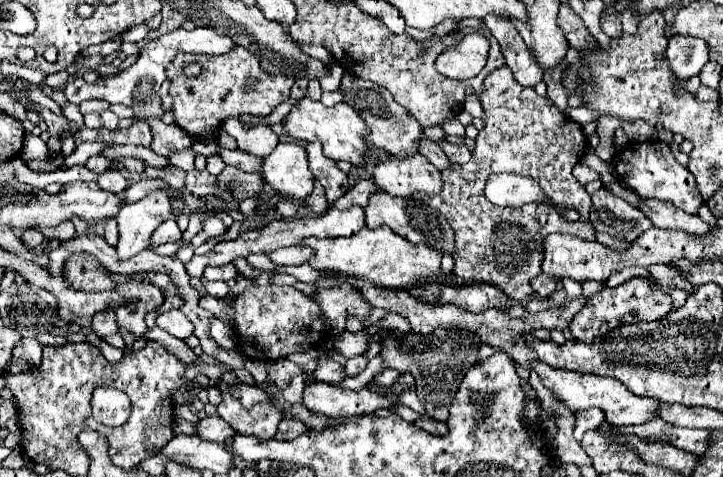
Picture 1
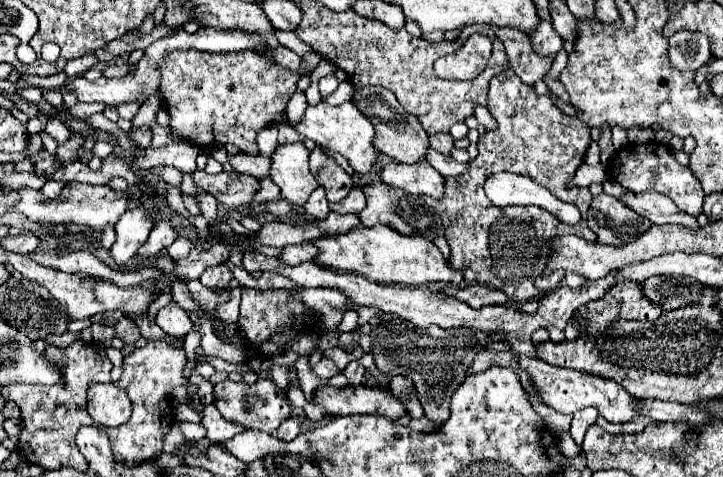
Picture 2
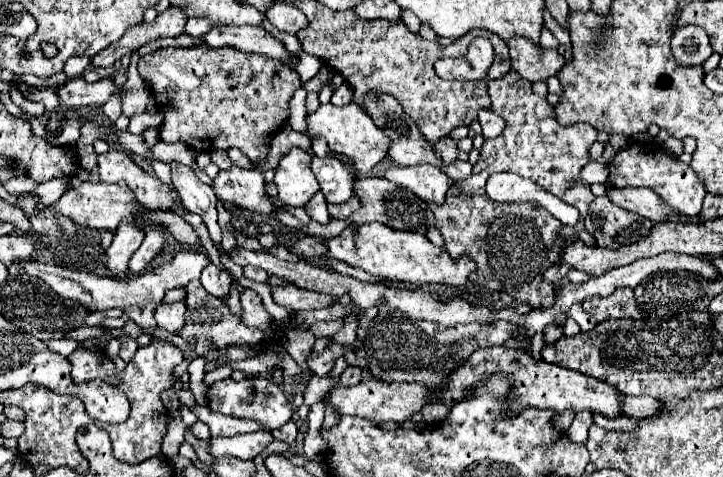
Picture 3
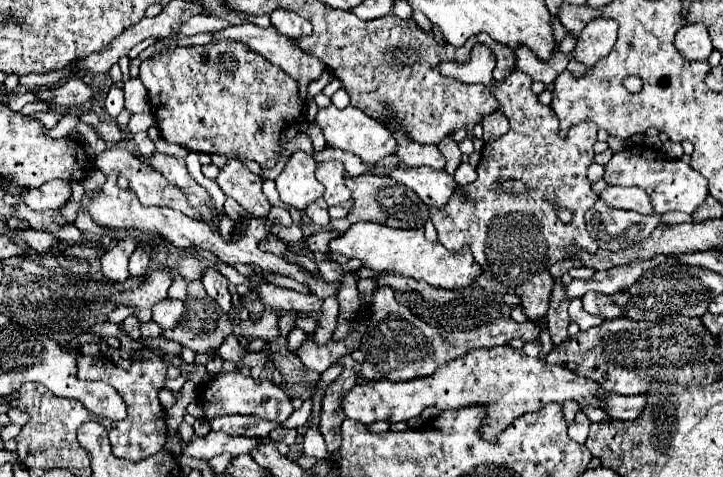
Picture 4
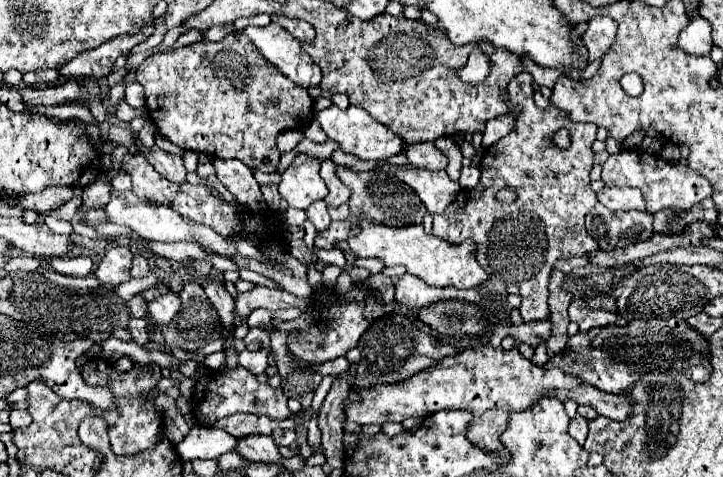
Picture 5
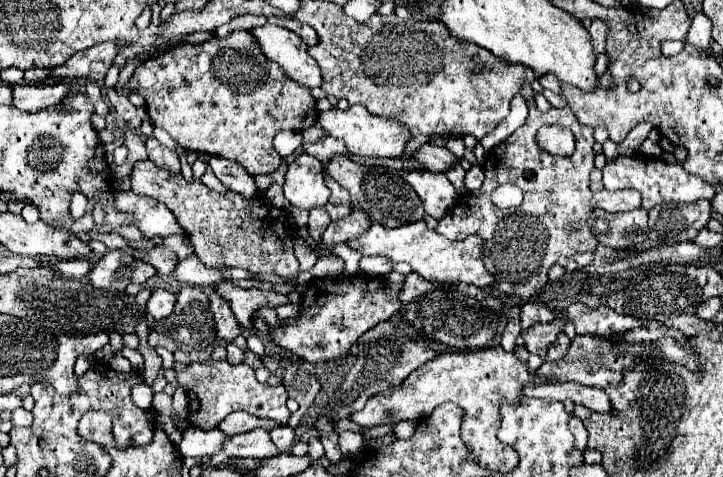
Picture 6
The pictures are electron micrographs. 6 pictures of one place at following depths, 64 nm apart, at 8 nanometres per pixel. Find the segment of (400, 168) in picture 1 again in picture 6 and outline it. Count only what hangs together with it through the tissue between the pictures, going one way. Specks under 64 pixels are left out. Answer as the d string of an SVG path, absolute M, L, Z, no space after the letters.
M404 170L400 172L402 180L406 180L416 194L420 196L426 212L434 218L440 218L452 208L458 192L454 184L446 178L444 172L430 172L430 170Z

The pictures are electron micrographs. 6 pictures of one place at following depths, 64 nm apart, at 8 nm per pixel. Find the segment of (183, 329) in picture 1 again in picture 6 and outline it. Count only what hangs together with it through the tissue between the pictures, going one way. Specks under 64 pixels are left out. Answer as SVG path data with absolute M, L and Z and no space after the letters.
M154 290L150 300L146 302L146 312L154 320L164 320L174 312L174 306L176 306L176 294L166 290Z

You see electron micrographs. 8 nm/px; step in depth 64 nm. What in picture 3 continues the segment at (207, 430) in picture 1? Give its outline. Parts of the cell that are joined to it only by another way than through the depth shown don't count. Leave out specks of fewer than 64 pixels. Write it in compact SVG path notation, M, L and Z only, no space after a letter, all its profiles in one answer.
M196 404L190 410L198 416L198 420L202 420L210 428L212 436L236 436L236 434L242 434L242 432L260 430L260 424L256 424L252 420L236 420L232 416L220 416L216 412L212 412L208 406Z

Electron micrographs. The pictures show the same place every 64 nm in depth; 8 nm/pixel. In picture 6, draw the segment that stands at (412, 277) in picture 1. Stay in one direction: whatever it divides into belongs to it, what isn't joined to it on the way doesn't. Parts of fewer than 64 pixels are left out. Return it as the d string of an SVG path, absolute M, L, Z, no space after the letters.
M426 222L406 224L400 228L384 228L382 224L372 224L360 238L346 242L350 248L364 256L386 256L390 262L408 262L412 272L420 274L428 282L438 284L474 284L478 288L492 284L492 274L482 264L482 240L478 236L468 236L466 240L452 242L434 230L426 228Z

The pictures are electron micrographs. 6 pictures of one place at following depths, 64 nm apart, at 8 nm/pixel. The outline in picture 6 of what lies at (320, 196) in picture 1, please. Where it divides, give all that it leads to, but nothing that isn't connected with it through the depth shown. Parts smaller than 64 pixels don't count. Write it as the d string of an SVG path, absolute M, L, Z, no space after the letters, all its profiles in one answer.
M316 206L310 210L310 220L308 220L308 228L310 228L310 236L320 242L322 232L326 230L326 226L330 224L330 216L326 212L324 206Z

